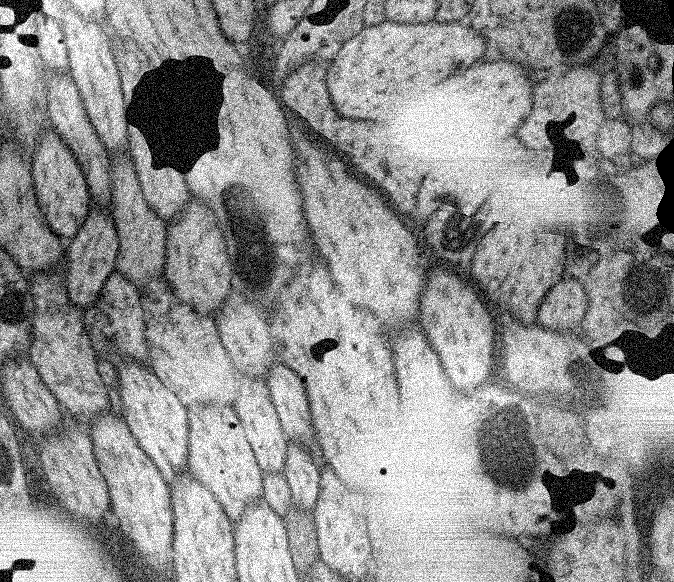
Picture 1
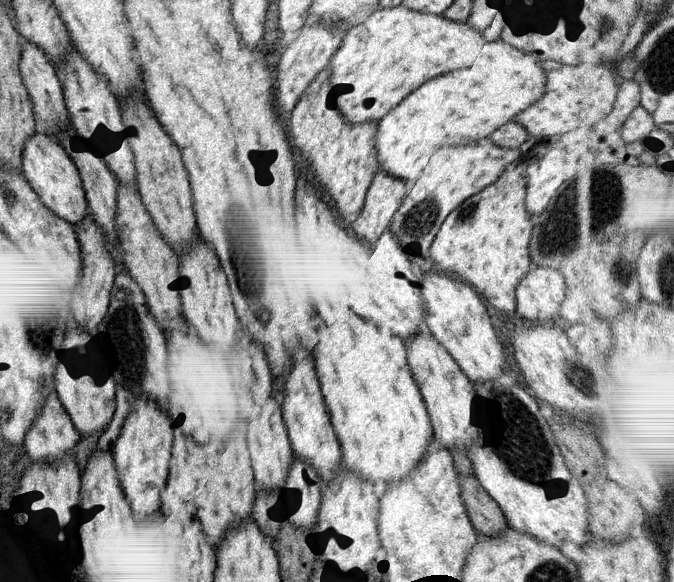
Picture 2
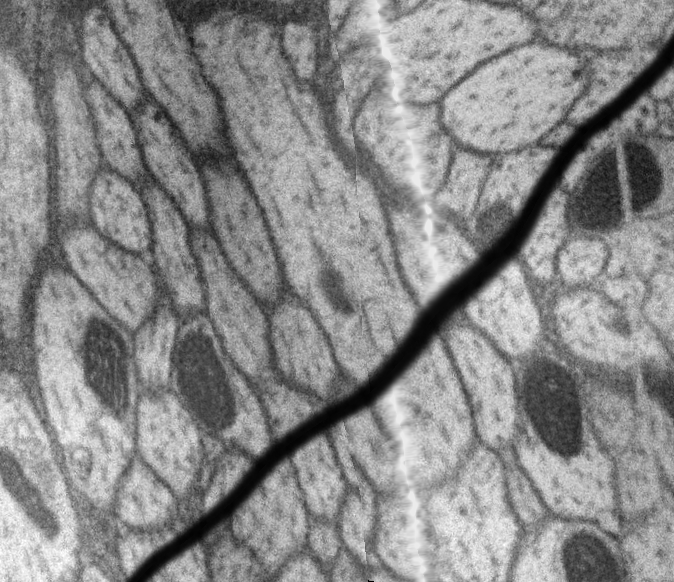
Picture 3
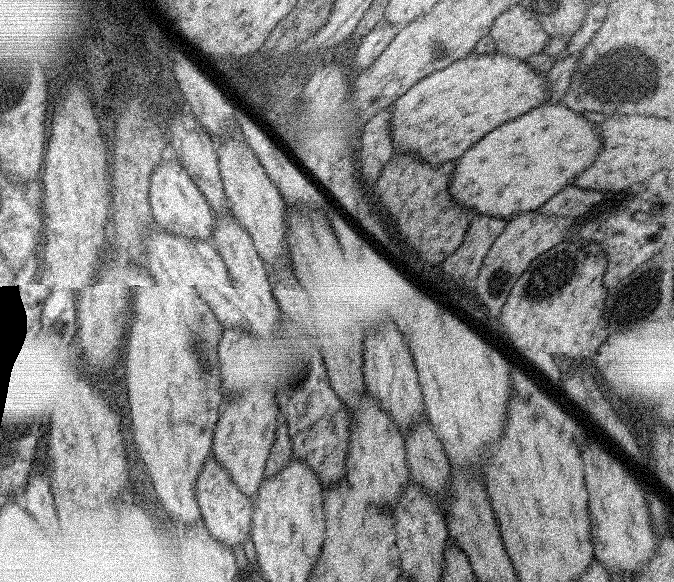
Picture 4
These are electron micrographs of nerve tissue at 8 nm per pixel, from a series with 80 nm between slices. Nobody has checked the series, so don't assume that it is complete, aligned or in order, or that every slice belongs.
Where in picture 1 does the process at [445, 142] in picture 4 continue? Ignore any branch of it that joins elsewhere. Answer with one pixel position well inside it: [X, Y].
[378, 74]

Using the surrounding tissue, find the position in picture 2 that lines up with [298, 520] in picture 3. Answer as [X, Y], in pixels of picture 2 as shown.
[249, 510]

